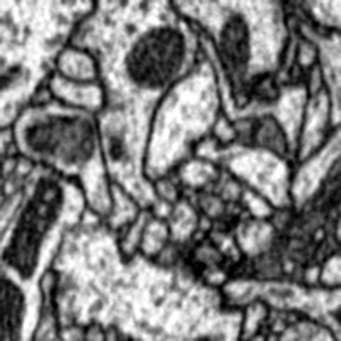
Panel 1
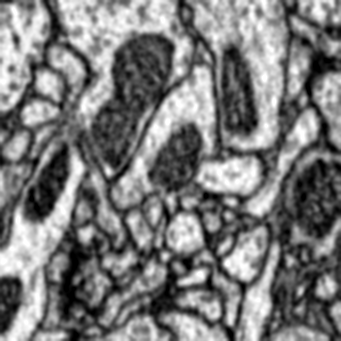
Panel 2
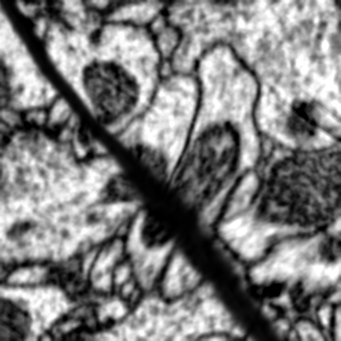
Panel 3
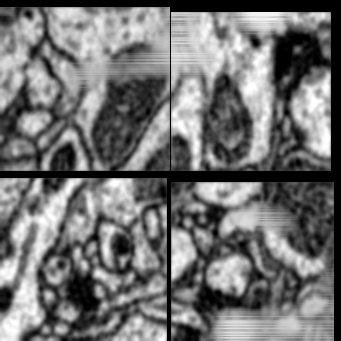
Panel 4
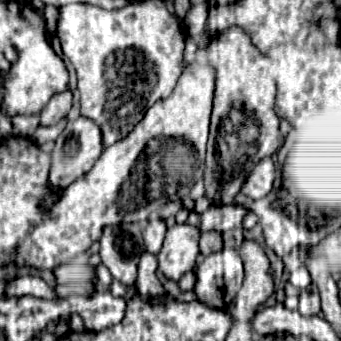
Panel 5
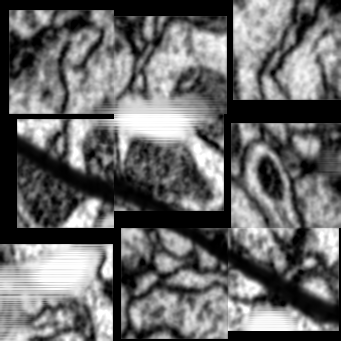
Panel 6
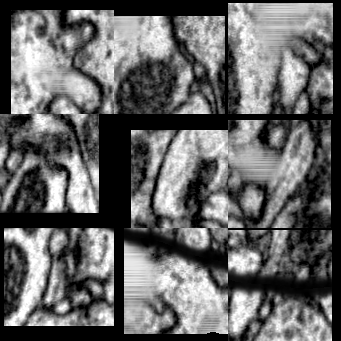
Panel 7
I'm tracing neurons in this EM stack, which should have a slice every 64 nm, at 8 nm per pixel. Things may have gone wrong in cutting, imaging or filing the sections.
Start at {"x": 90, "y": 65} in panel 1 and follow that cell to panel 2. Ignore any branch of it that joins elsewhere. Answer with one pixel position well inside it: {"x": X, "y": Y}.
{"x": 61, "y": 59}

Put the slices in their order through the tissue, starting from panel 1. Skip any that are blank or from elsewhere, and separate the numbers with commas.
1, 7, 2, 4, 6, 5, 3

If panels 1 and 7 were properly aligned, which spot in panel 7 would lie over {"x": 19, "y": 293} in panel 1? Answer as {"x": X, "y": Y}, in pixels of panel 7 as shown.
{"x": 23, "y": 259}

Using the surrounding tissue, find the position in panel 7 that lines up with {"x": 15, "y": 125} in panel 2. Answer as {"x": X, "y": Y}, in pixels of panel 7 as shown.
{"x": 0, "y": 124}

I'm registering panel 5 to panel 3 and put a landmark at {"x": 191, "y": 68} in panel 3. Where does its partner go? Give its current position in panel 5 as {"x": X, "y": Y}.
{"x": 206, "y": 58}

